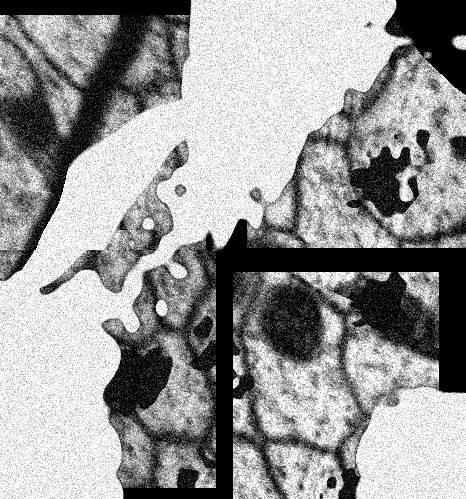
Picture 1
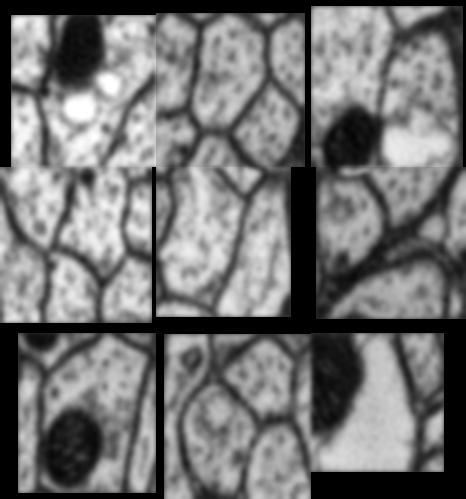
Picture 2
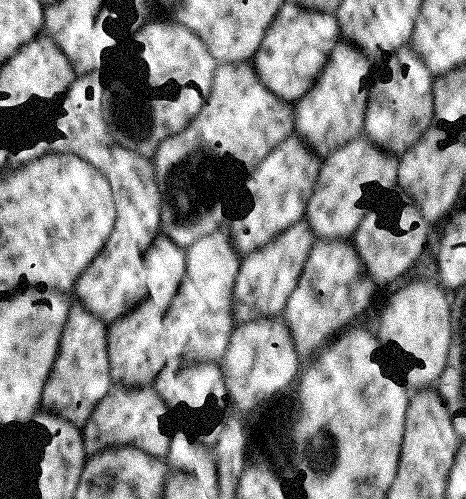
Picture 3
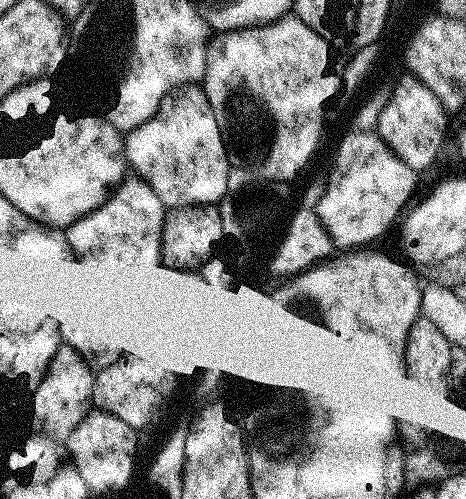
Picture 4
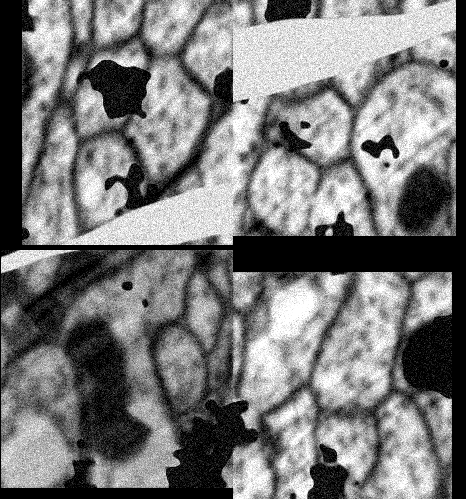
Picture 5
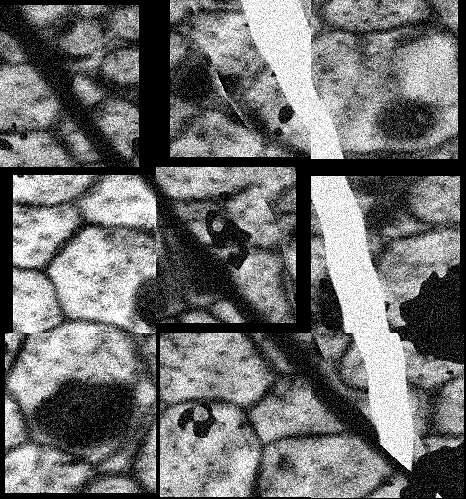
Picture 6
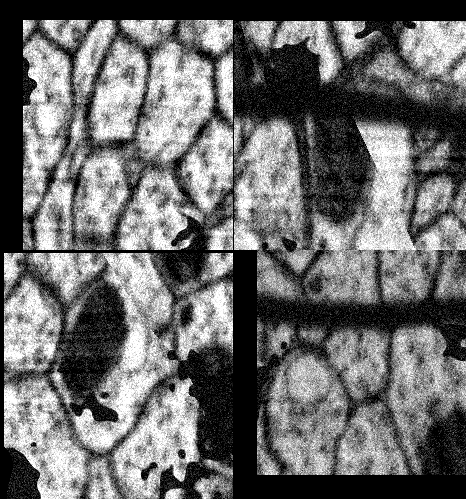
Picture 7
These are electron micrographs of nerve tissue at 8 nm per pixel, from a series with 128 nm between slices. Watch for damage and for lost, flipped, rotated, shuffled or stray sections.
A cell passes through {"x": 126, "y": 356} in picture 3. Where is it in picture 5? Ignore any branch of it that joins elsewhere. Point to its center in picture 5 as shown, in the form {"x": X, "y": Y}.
{"x": 347, "y": 448}

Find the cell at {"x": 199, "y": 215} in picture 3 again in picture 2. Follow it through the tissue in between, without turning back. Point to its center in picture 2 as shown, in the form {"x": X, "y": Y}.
{"x": 88, "y": 404}

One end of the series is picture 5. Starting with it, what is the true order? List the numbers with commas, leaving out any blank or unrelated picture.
5, 2, 7, 4, 6, 1, 3

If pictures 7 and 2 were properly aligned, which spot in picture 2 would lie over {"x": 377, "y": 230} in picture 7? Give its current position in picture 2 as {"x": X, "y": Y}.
{"x": 355, "y": 441}

